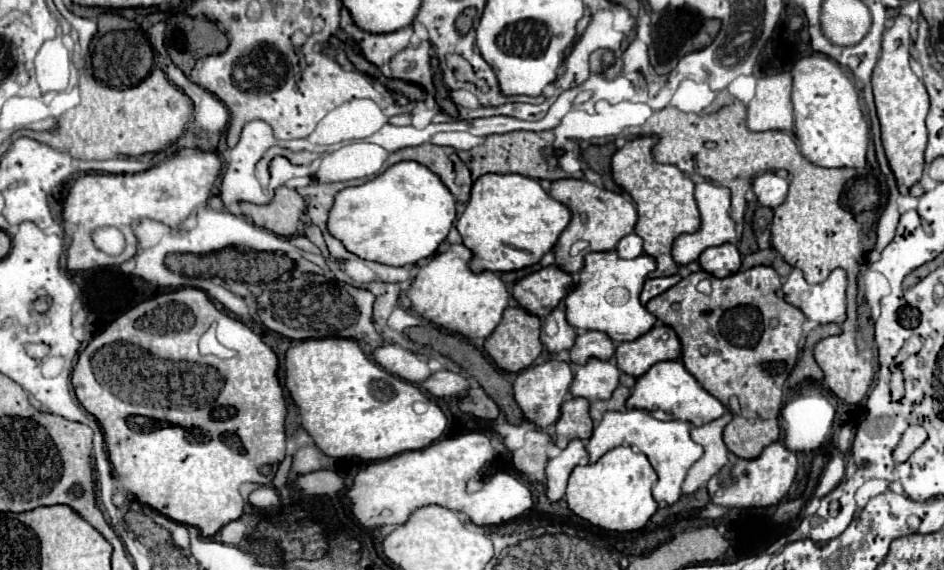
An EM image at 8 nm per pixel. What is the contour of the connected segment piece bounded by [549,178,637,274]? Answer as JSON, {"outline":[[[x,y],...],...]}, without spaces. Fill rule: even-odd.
{"outline":[[[575,178],[555,180],[555,182],[551,182],[549,196],[559,200],[561,204],[565,204],[569,208],[569,212],[571,212],[571,222],[561,232],[561,236],[559,236],[559,240],[555,242],[555,248],[553,248],[555,264],[561,270],[569,272],[569,274],[577,274],[581,270],[583,254],[585,254],[585,252],[581,252],[579,258],[571,258],[569,248],[571,248],[573,242],[587,240],[591,252],[605,252],[605,250],[613,250],[617,246],[617,242],[623,236],[631,234],[633,228],[635,228],[635,222],[637,222],[635,206],[627,198],[623,198],[621,194],[605,190],[605,188],[599,188],[595,184],[589,184],[587,180],[575,180]]]}

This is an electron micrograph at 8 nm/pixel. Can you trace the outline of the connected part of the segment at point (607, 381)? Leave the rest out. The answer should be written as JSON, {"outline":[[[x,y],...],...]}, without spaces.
{"outline":[[[589,358],[587,364],[575,368],[571,382],[571,396],[581,396],[587,400],[607,400],[619,386],[619,370],[613,360]]]}

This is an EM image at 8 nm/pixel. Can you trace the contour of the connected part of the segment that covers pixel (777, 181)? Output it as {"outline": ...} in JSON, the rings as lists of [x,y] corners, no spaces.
{"outline":[[[763,172],[753,178],[753,192],[757,200],[767,208],[777,208],[785,200],[787,186],[789,182],[775,172]]]}

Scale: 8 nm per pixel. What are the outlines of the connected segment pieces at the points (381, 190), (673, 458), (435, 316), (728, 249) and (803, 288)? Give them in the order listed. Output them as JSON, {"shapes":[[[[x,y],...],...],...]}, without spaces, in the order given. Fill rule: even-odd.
{"shapes":[[[[405,160],[361,186],[343,188],[331,208],[329,232],[363,260],[407,266],[429,258],[445,240],[455,220],[455,198],[429,168]]],[[[625,410],[625,412],[605,412],[601,424],[593,430],[591,438],[585,440],[585,448],[589,452],[589,462],[597,462],[605,452],[627,444],[627,446],[635,446],[639,452],[643,452],[651,466],[657,472],[657,482],[653,486],[653,498],[657,502],[667,502],[667,504],[675,504],[681,496],[681,484],[685,480],[685,474],[689,470],[689,466],[693,462],[697,462],[697,458],[701,458],[703,454],[703,446],[695,444],[689,436],[689,430],[693,428],[691,422],[681,422],[681,420],[669,420],[669,422],[661,422],[657,418],[653,418],[651,414],[643,412],[643,410]]],[[[451,244],[445,252],[435,254],[419,268],[407,290],[407,298],[411,300],[413,310],[429,322],[467,338],[487,338],[501,322],[501,314],[509,302],[509,292],[499,274],[489,270],[481,274],[471,272],[471,256],[471,250],[463,244]]],[[[721,244],[721,246],[707,248],[699,256],[699,264],[701,264],[701,258],[703,258],[703,270],[717,278],[735,274],[741,266],[741,254],[739,254],[737,246],[733,246],[733,244]]],[[[793,268],[781,286],[781,296],[797,306],[809,320],[819,324],[845,320],[847,276],[843,268],[835,268],[821,284],[807,284],[801,270]]]]}

